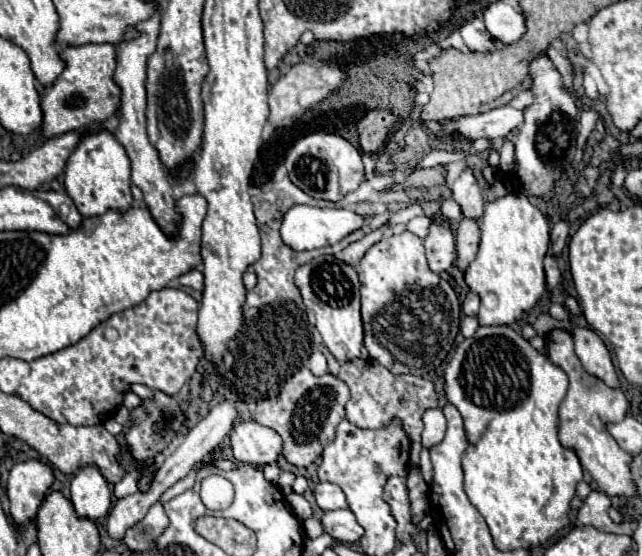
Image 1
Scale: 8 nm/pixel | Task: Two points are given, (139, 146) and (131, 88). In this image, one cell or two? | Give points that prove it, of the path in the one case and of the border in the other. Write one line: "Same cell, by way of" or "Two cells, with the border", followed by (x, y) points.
Same cell, by way of (140, 145), (133, 124)

